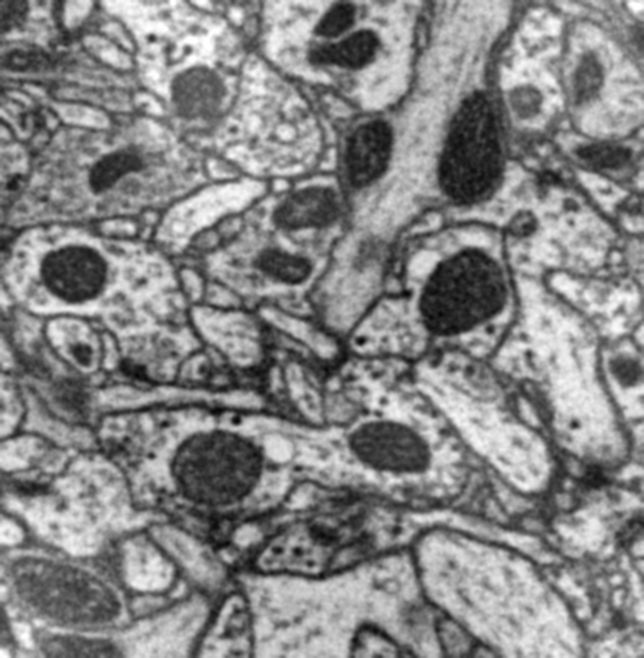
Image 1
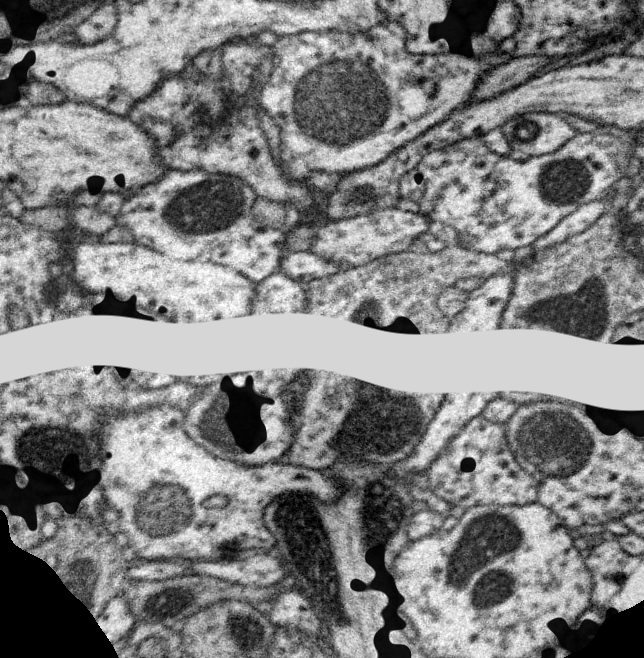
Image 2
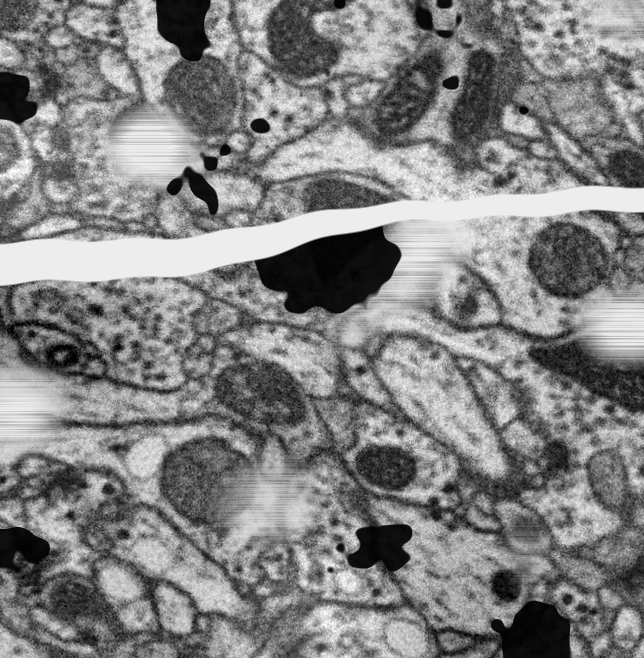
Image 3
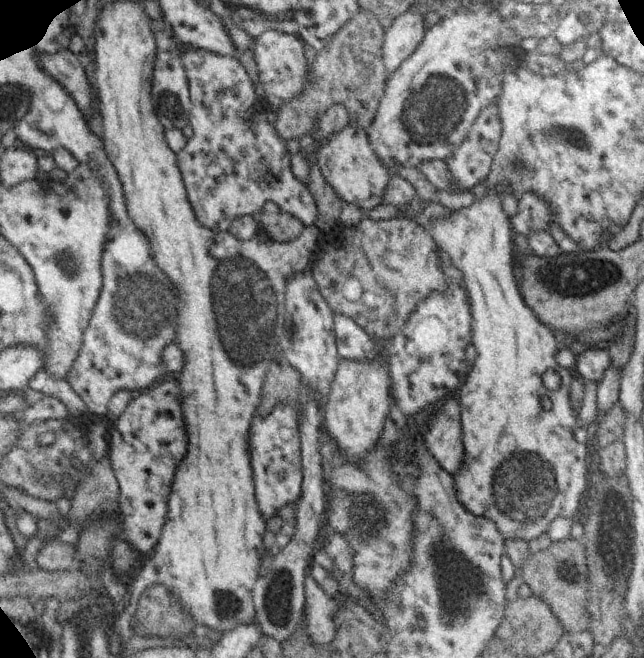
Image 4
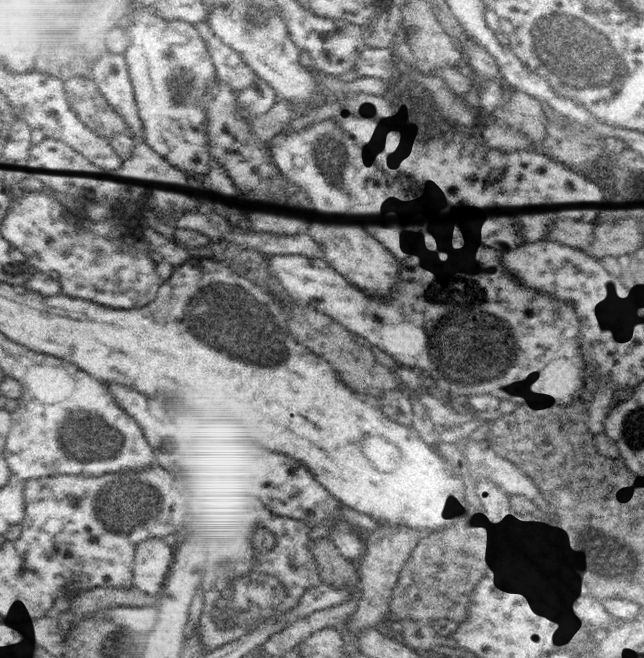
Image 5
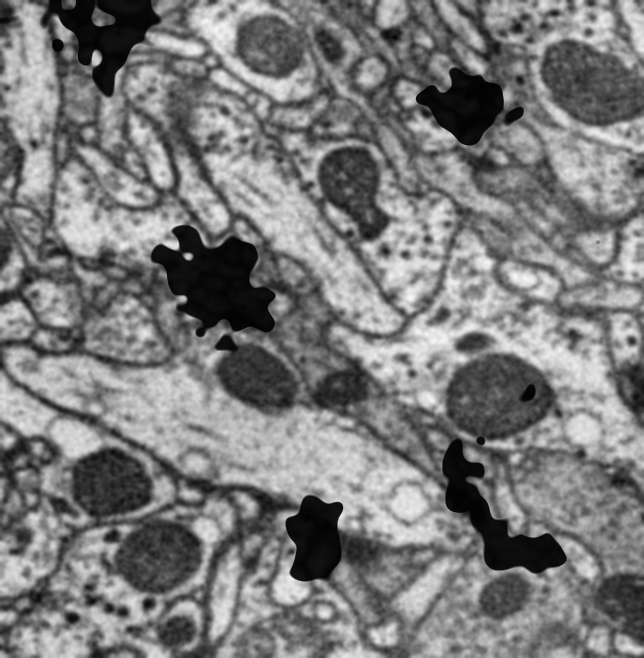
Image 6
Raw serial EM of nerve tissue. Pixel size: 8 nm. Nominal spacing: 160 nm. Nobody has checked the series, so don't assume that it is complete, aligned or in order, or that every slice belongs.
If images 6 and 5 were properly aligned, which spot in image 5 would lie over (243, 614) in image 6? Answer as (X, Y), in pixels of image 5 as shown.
(212, 564)

